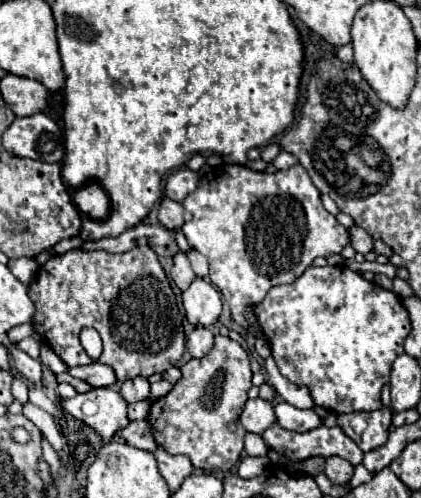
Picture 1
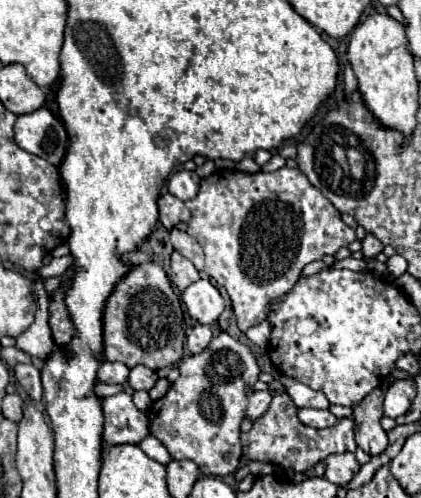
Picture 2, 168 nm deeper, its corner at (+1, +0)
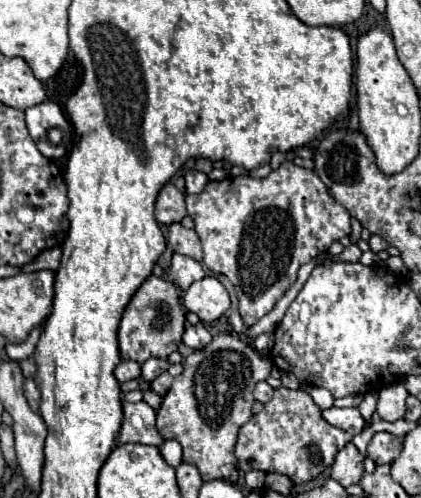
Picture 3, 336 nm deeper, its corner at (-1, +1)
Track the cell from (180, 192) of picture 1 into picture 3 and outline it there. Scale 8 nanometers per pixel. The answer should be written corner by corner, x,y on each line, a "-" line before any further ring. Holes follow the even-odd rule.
190,171
184,175
184,181
186,181
186,193
192,195
192,193
202,193
204,191
204,185
208,183
208,177
200,171

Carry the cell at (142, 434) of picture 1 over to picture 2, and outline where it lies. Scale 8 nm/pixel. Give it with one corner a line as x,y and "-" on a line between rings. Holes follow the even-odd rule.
152,434
146,436
138,446
140,446
150,458
154,458
156,462
160,462
160,464
164,464
164,466
172,460
172,456
170,456
170,452
166,450
166,446
164,446
158,438
154,438

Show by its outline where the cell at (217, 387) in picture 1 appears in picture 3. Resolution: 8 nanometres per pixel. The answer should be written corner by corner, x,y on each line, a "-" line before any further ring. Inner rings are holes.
218,333
204,349
188,355
182,375
174,377
158,409
156,427
164,439
174,439
182,445
182,459
196,465
204,481
236,481
236,437
240,427
252,417
252,391
258,381
270,375
270,369
272,363
262,361
248,343
232,333

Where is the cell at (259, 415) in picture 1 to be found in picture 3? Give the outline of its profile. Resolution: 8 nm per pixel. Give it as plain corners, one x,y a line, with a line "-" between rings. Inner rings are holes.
260,381
256,385
256,389
254,389
254,399
264,405
264,403
268,403
272,399
272,393
274,393
274,389
266,381

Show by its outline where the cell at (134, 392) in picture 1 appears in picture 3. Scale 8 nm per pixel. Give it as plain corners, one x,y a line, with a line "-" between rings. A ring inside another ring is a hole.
148,359
148,361
144,361
142,363
142,379
146,381
146,383
152,383
162,371
166,371
168,369
168,363
166,363
166,359

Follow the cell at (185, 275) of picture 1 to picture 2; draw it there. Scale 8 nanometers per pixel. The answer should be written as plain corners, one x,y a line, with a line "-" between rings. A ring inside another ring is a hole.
172,252
170,257
171,282
178,286
178,290
186,290
192,282
200,280
200,272
194,268
194,264
184,258
180,252

